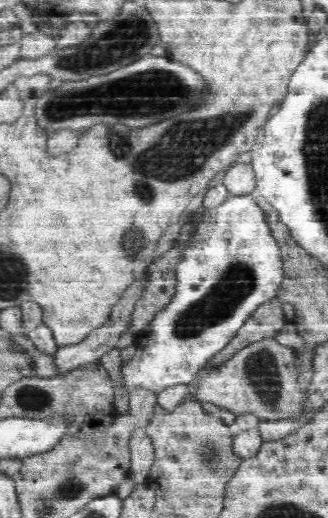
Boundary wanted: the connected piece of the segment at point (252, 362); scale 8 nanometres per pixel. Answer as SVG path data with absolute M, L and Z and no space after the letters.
M275 336L251 341L233 356L219 364L204 364L187 383L192 396L200 402L210 402L230 409L234 414L252 413L262 420L278 420L299 413L301 401L306 392L298 392L295 382L296 368L293 364L293 348L282 345Z

